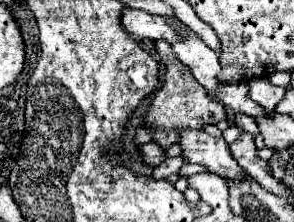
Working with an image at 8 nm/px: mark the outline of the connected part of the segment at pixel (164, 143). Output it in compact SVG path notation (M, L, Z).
M156 40L154 48L166 68L164 72L164 82L162 86L156 90L146 114L144 114L144 126L154 130L154 142L162 148L168 148L170 144L176 144L178 136L176 130L182 128L194 128L194 130L202 130L204 124L218 124L220 120L226 120L226 110L220 102L214 102L206 90L202 90L202 86L198 82L194 82L194 78L190 78L190 70L186 70L182 66L182 62L178 62L178 58L174 58L174 54L170 54L170 44L166 40Z

